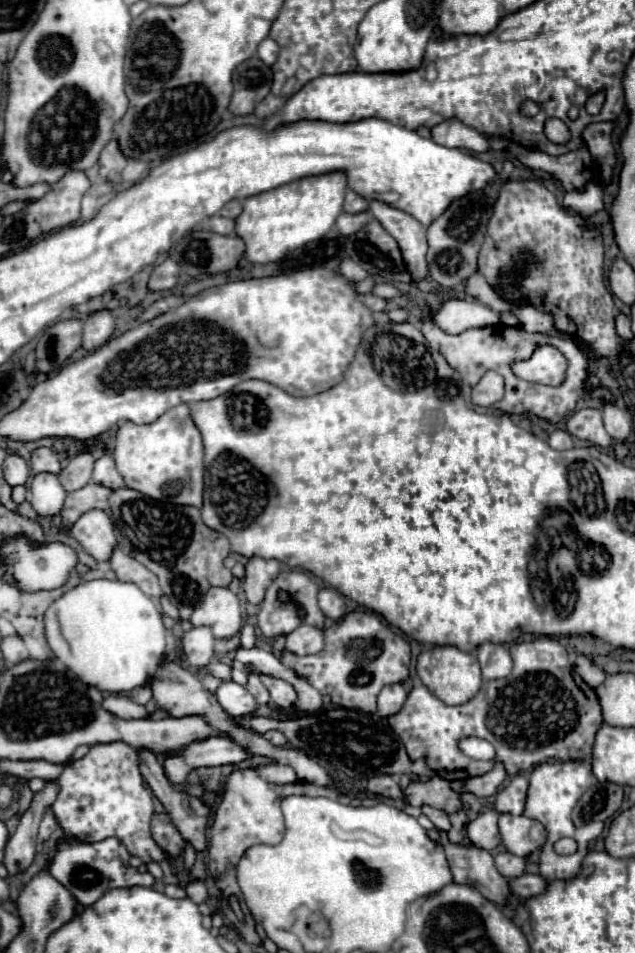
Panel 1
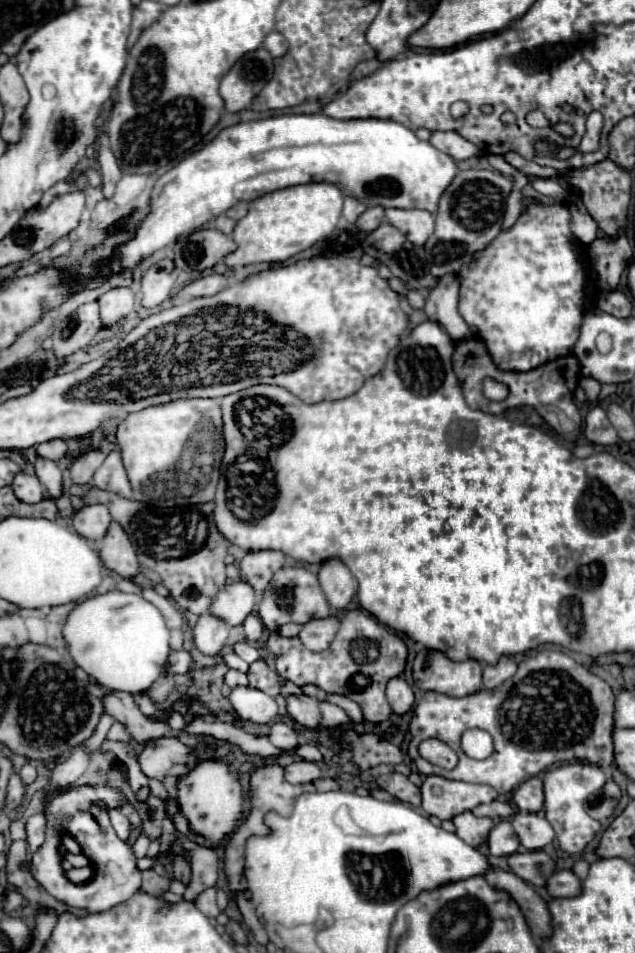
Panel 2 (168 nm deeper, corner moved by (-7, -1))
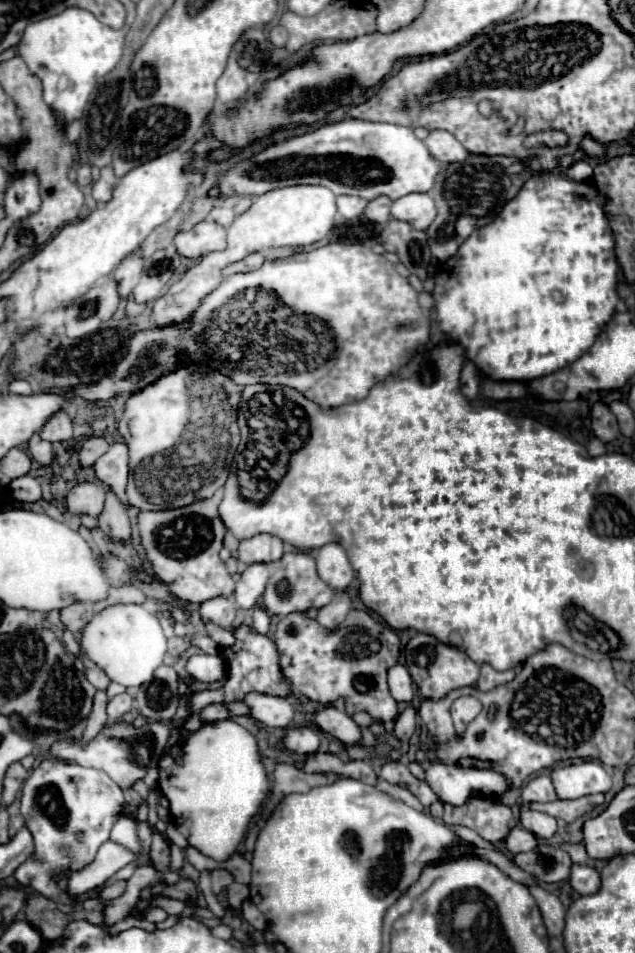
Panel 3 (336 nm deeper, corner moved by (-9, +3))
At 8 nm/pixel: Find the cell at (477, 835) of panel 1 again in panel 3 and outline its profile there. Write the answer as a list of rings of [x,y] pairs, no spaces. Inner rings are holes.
[[[517,826],[517,828],[511,828],[511,832],[507,834],[503,844],[509,854],[519,854],[519,852],[533,850],[537,846],[537,838],[529,830],[523,830]]]

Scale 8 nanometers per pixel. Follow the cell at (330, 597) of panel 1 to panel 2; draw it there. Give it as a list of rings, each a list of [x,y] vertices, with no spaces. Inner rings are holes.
[[[327,558],[321,562],[317,576],[327,602],[337,610],[345,608],[357,592],[357,580],[339,558]]]

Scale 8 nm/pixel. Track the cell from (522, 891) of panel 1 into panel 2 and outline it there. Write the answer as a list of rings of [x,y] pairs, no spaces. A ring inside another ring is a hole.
[[[559,870],[547,880],[547,890],[551,896],[577,896],[581,892],[581,880],[573,870]]]

